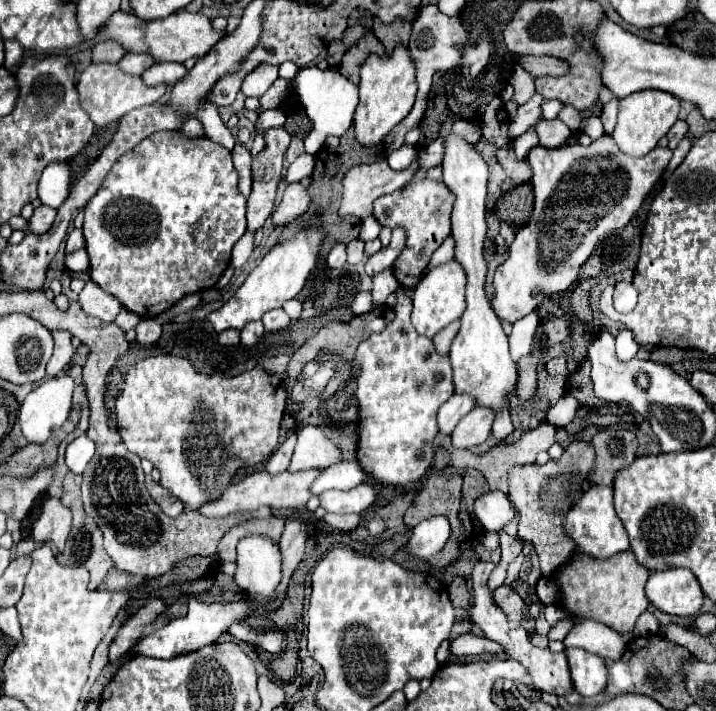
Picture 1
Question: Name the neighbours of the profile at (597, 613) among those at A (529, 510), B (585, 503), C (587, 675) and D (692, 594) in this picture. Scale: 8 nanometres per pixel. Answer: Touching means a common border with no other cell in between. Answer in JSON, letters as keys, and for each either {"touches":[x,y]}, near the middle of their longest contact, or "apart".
{"A":{"touches":[563,564]},"B":{"touches":[600,559]},"C":"apart","D":{"touches":[645,587]}}

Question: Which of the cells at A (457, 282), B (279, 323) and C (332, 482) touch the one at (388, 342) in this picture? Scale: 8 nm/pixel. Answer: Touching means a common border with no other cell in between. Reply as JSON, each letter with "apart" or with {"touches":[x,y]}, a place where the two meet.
{"A":{"touches":[413,325]},"B":"apart","C":{"touches":[362,466]}}

